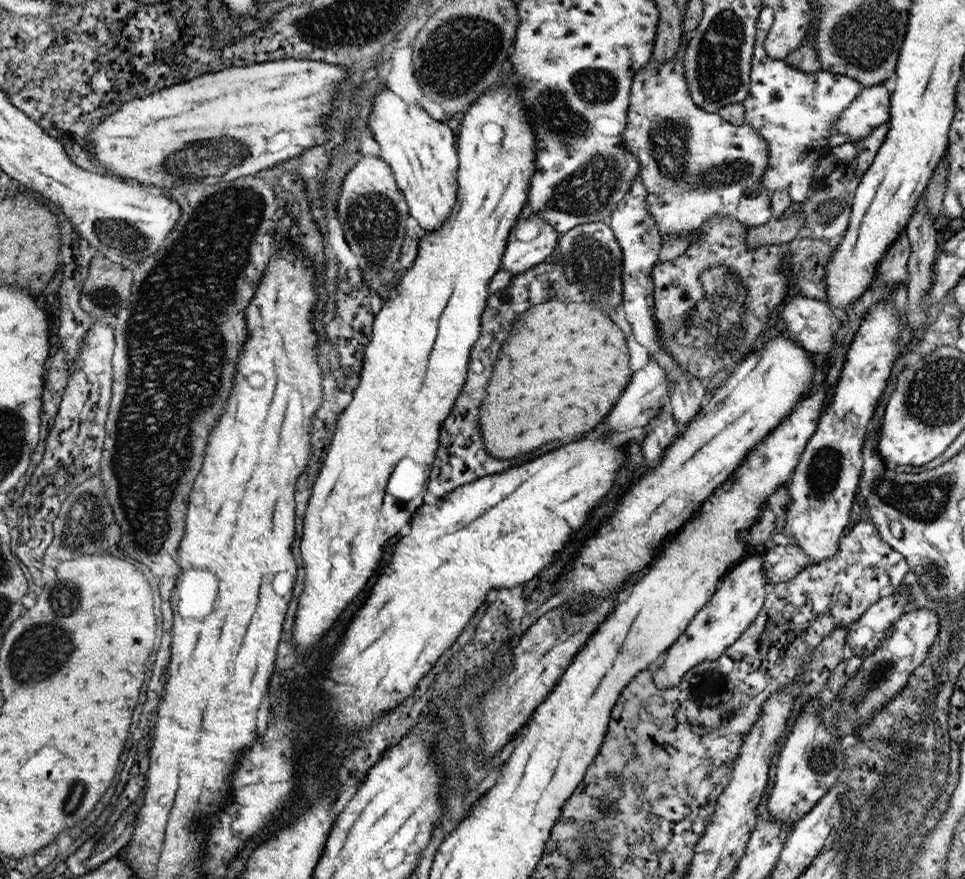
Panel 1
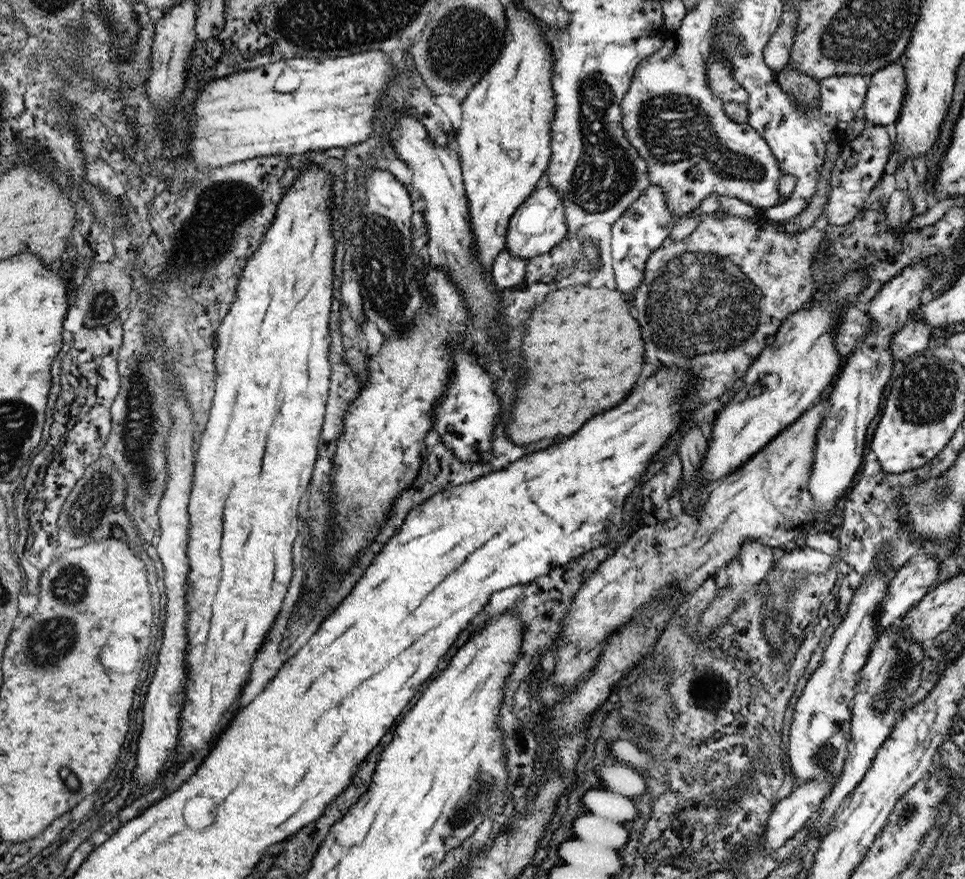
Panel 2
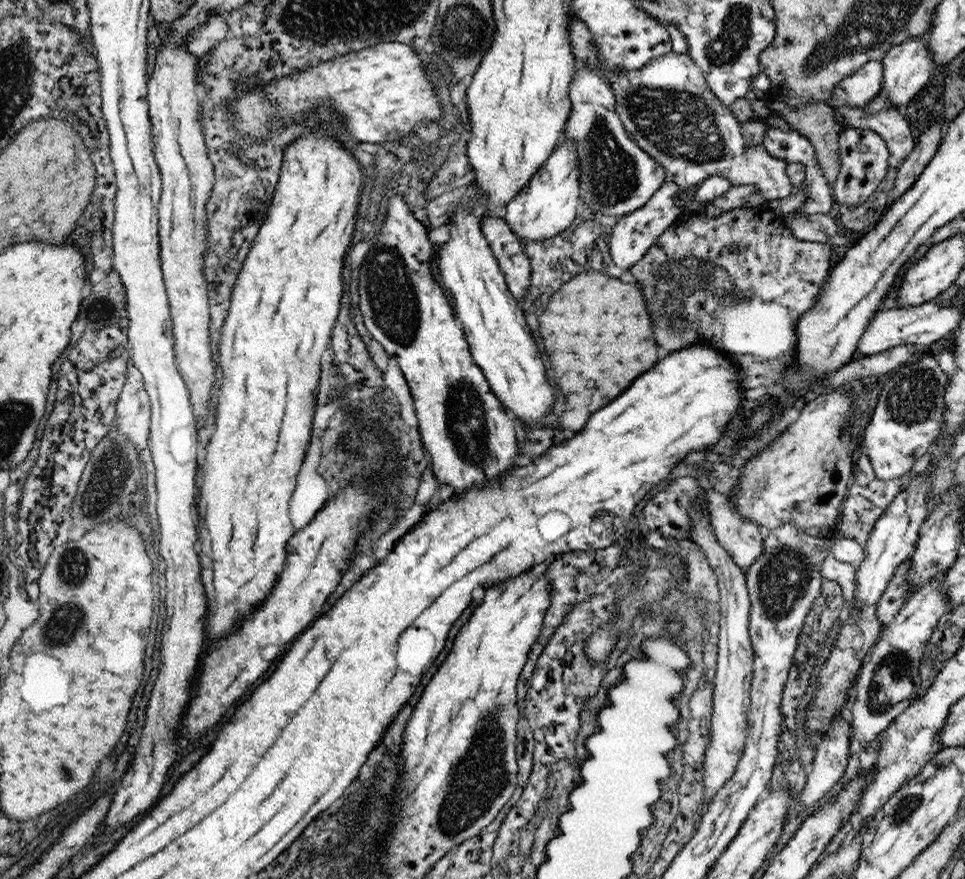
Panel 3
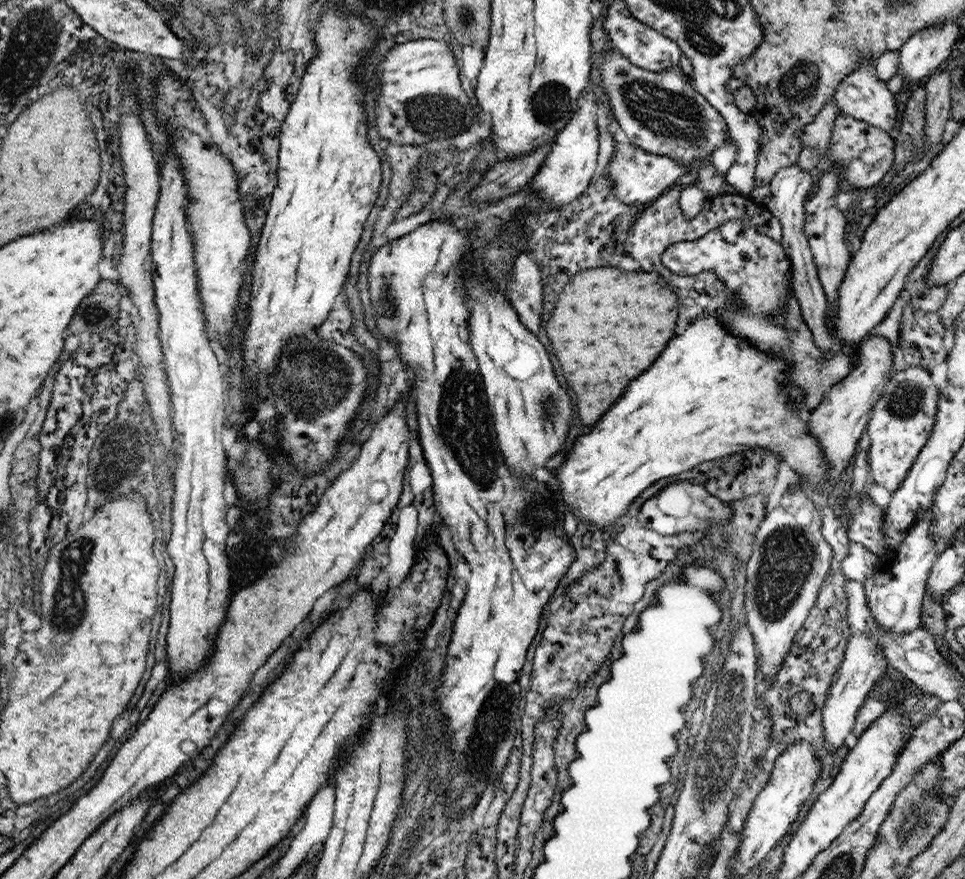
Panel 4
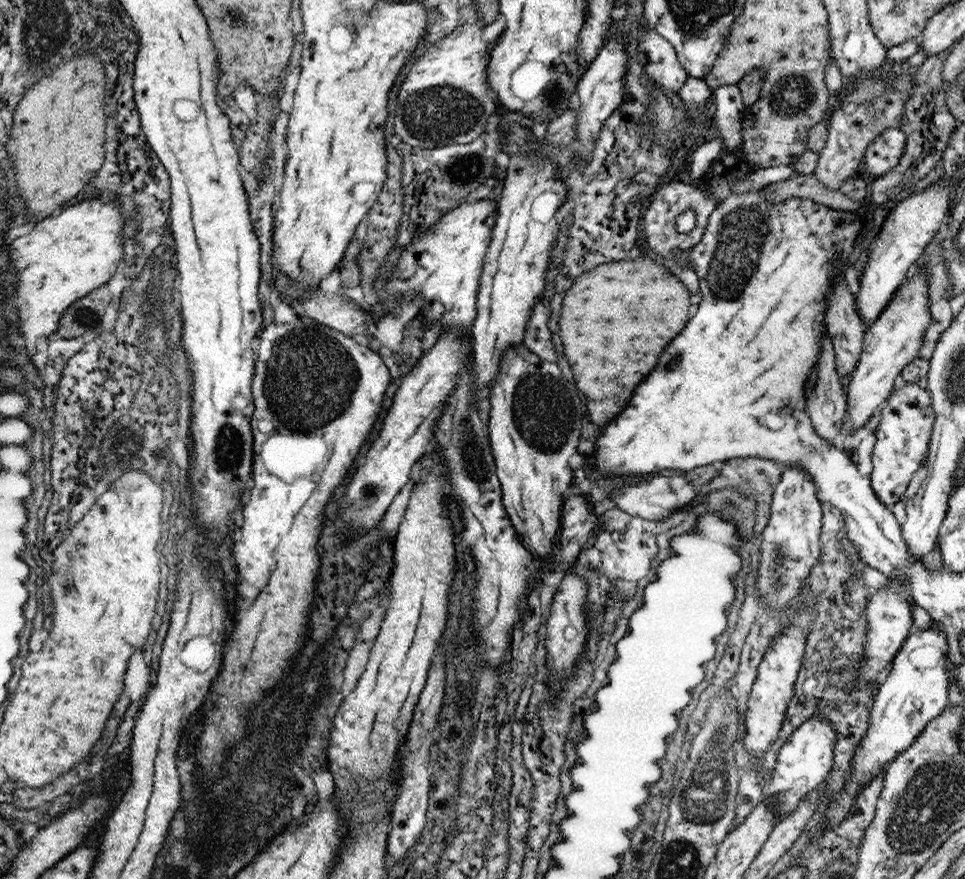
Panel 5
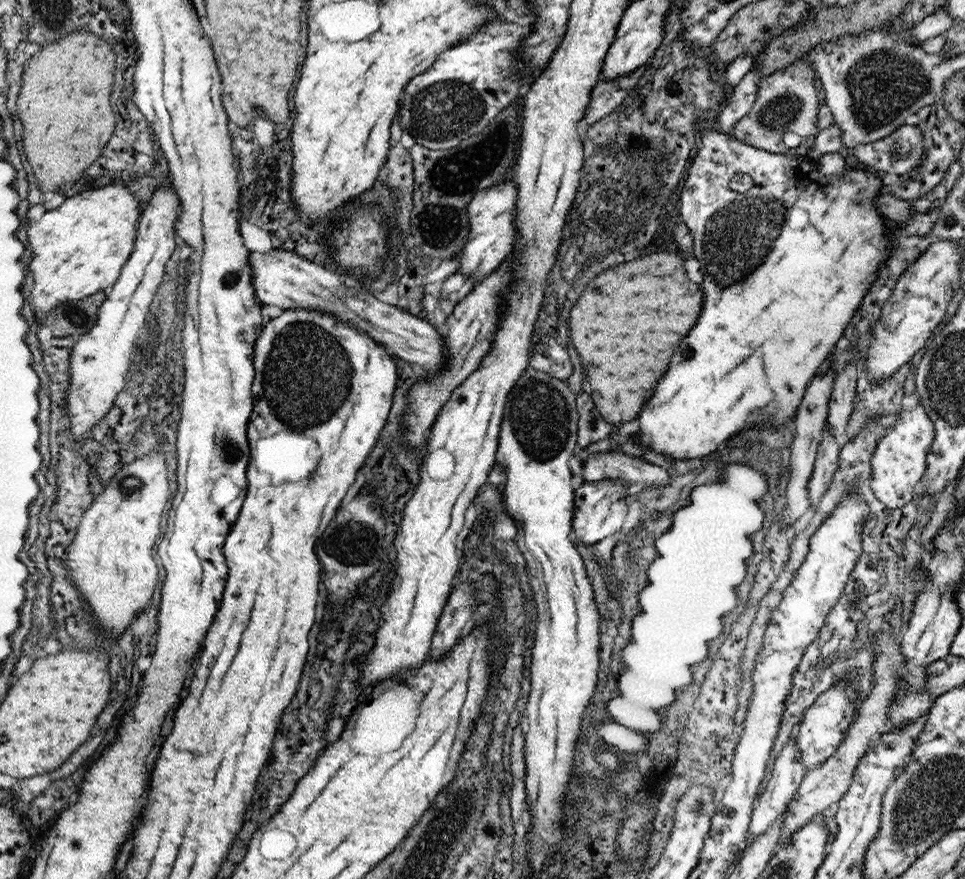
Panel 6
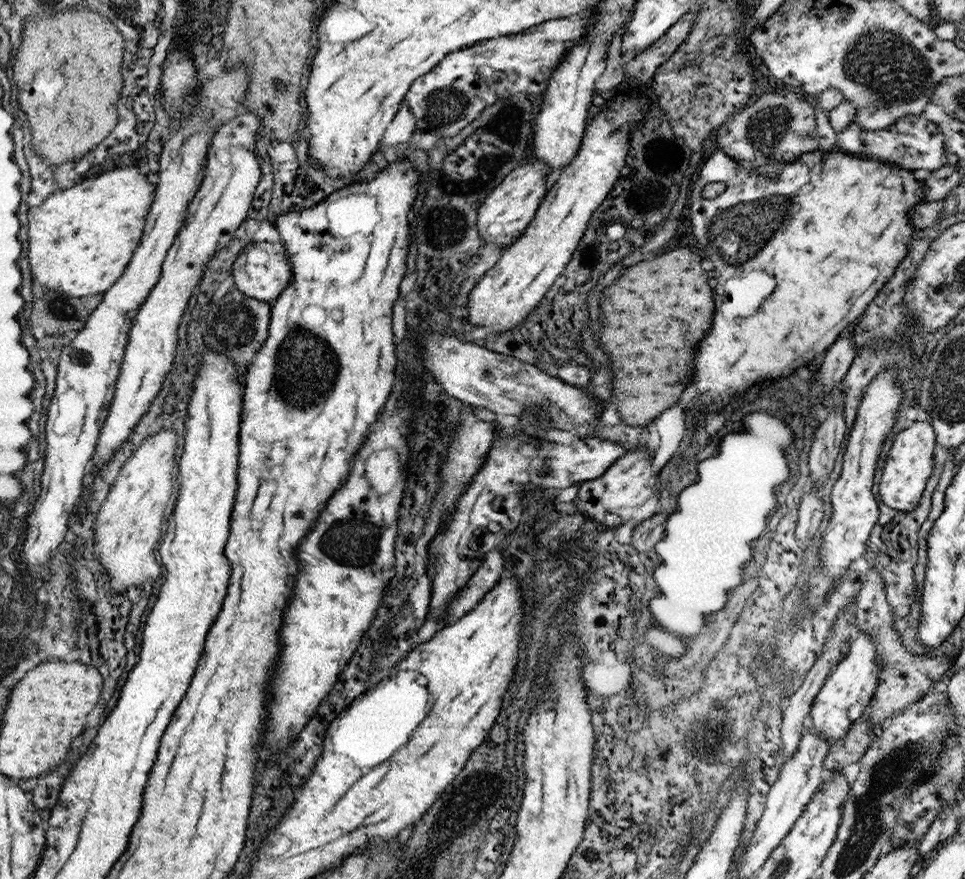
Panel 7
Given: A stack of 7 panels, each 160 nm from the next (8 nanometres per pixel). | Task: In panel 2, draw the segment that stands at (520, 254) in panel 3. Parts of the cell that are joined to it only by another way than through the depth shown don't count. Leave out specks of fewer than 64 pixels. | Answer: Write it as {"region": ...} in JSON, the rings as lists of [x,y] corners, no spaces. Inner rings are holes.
{"region":[[[506,248],[502,249],[497,257],[491,277],[498,290],[512,289],[524,282],[527,260],[514,258]]]}

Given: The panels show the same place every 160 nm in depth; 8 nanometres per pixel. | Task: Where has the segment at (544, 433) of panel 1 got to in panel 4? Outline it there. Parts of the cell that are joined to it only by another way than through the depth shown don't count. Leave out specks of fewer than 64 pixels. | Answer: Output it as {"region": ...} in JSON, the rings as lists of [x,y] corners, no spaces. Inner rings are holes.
{"region":[[[592,268],[572,276],[566,290],[558,296],[552,318],[548,320],[548,338],[554,344],[568,386],[578,398],[578,414],[582,424],[596,424],[600,416],[622,396],[626,386],[640,376],[666,348],[674,336],[678,320],[678,298],[660,274],[628,272],[620,268]]]}

